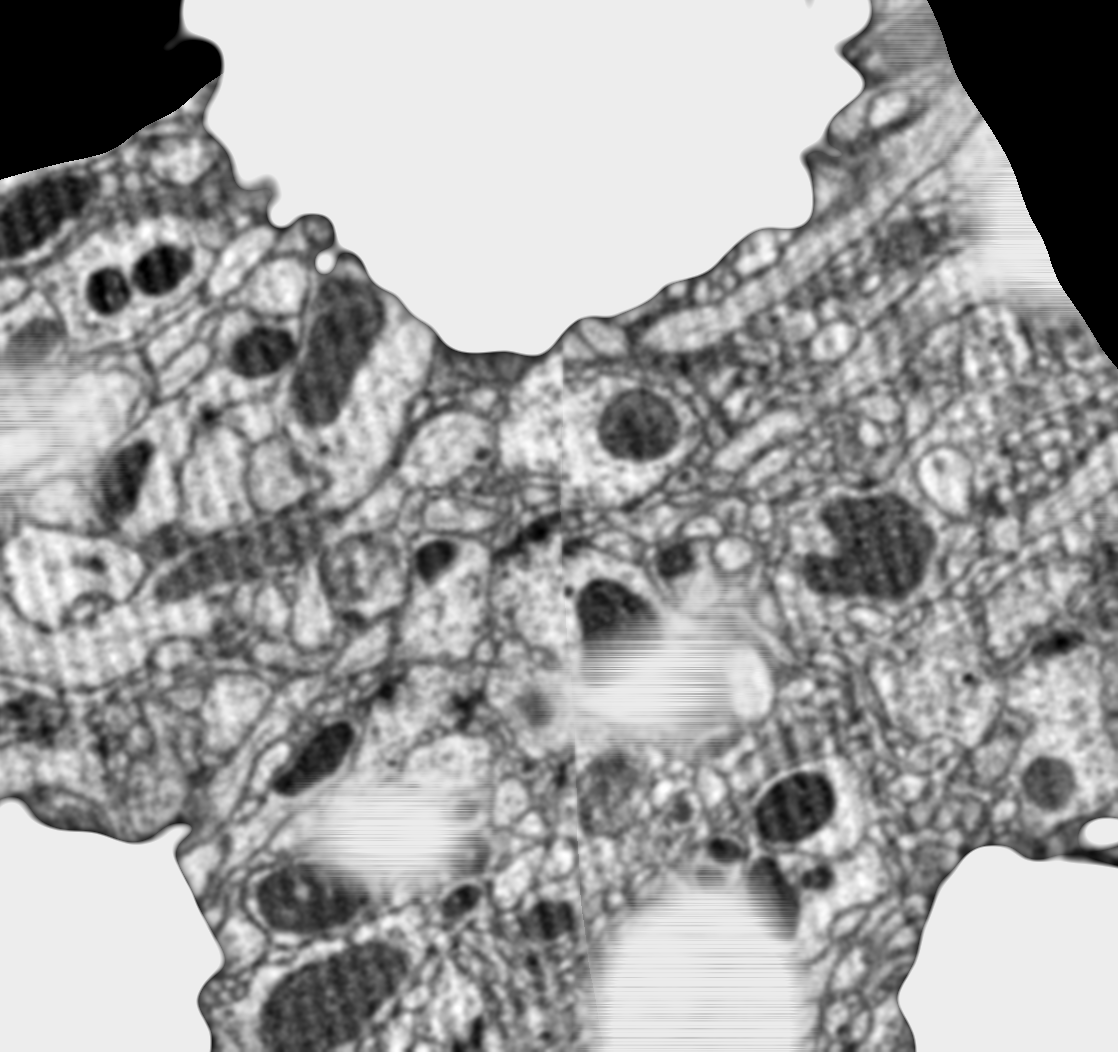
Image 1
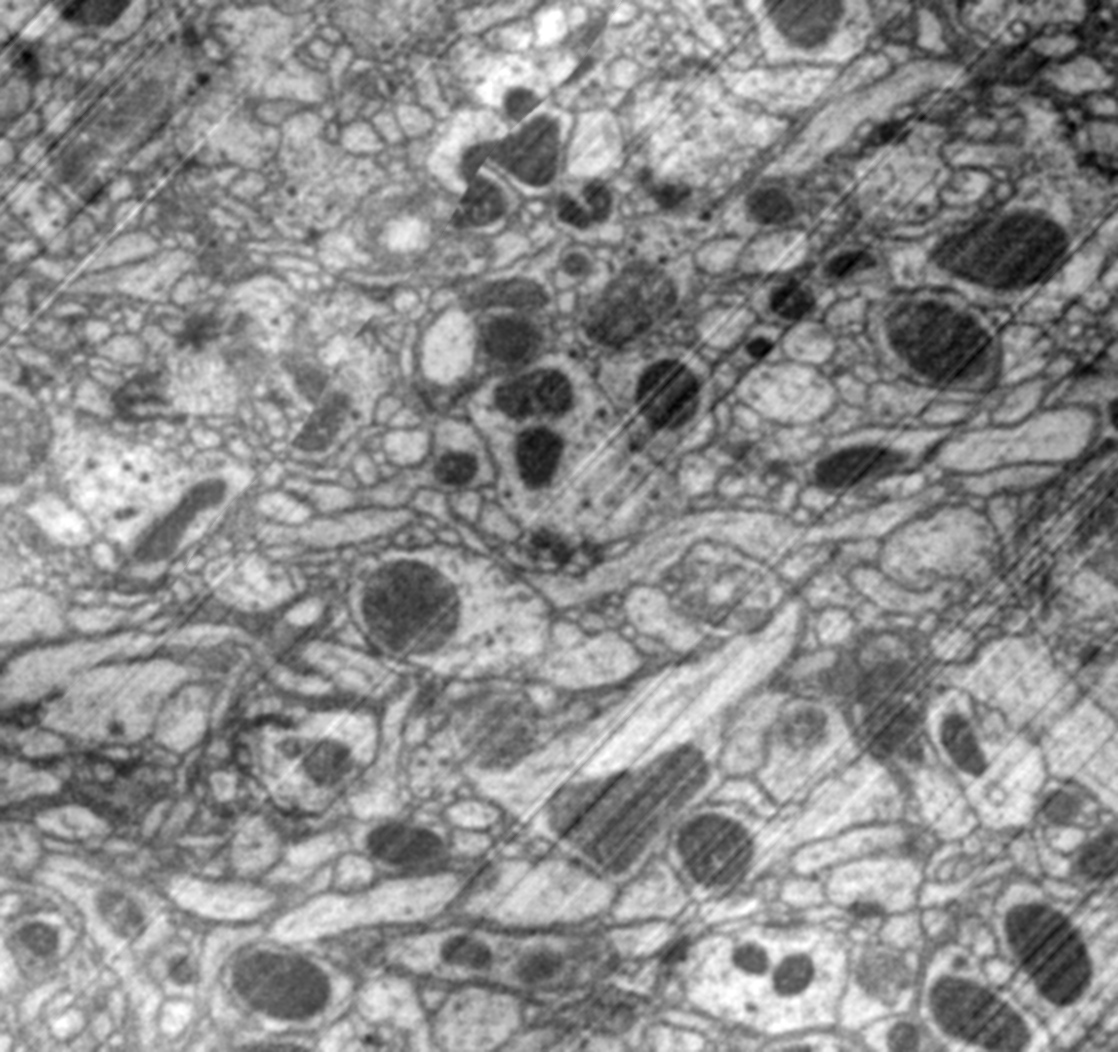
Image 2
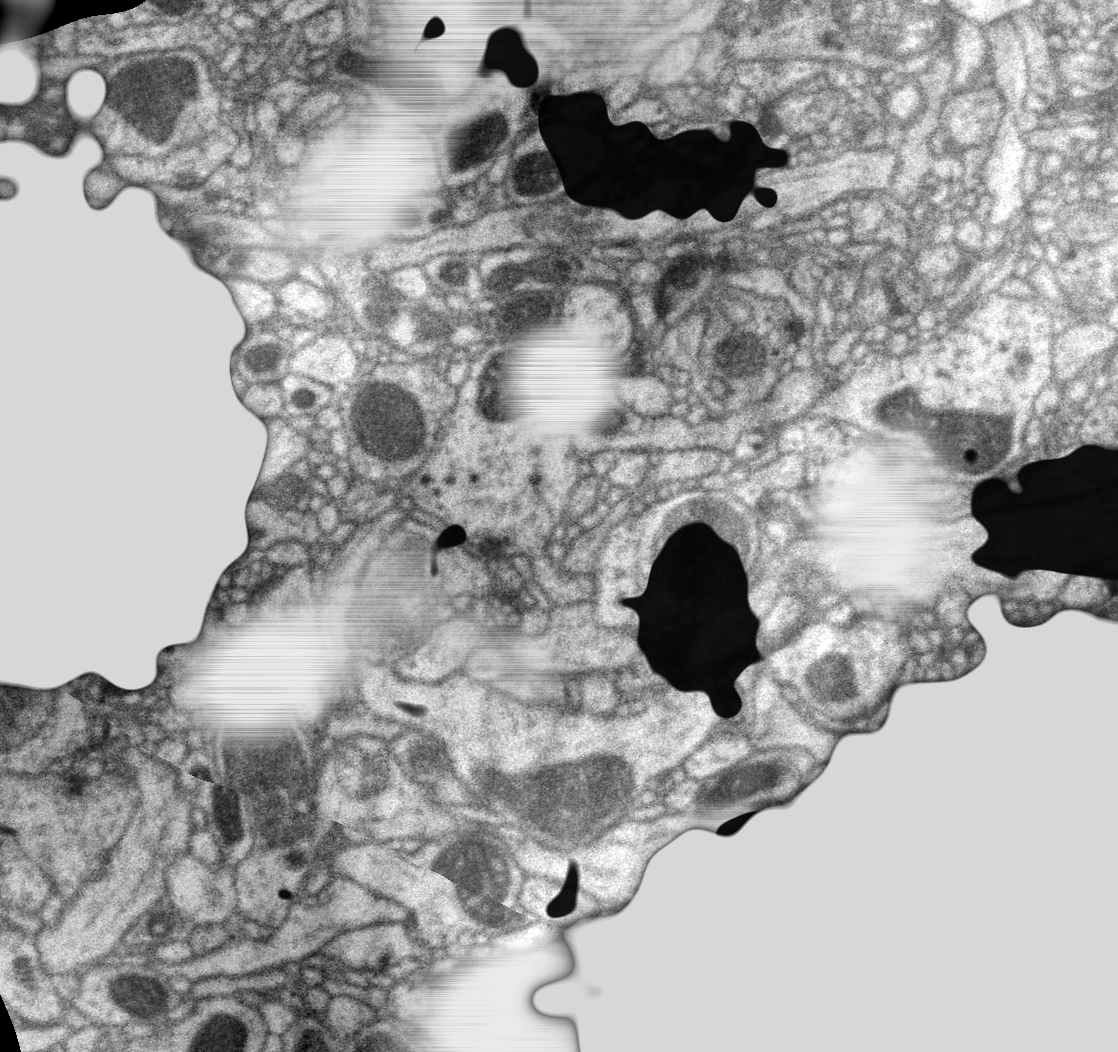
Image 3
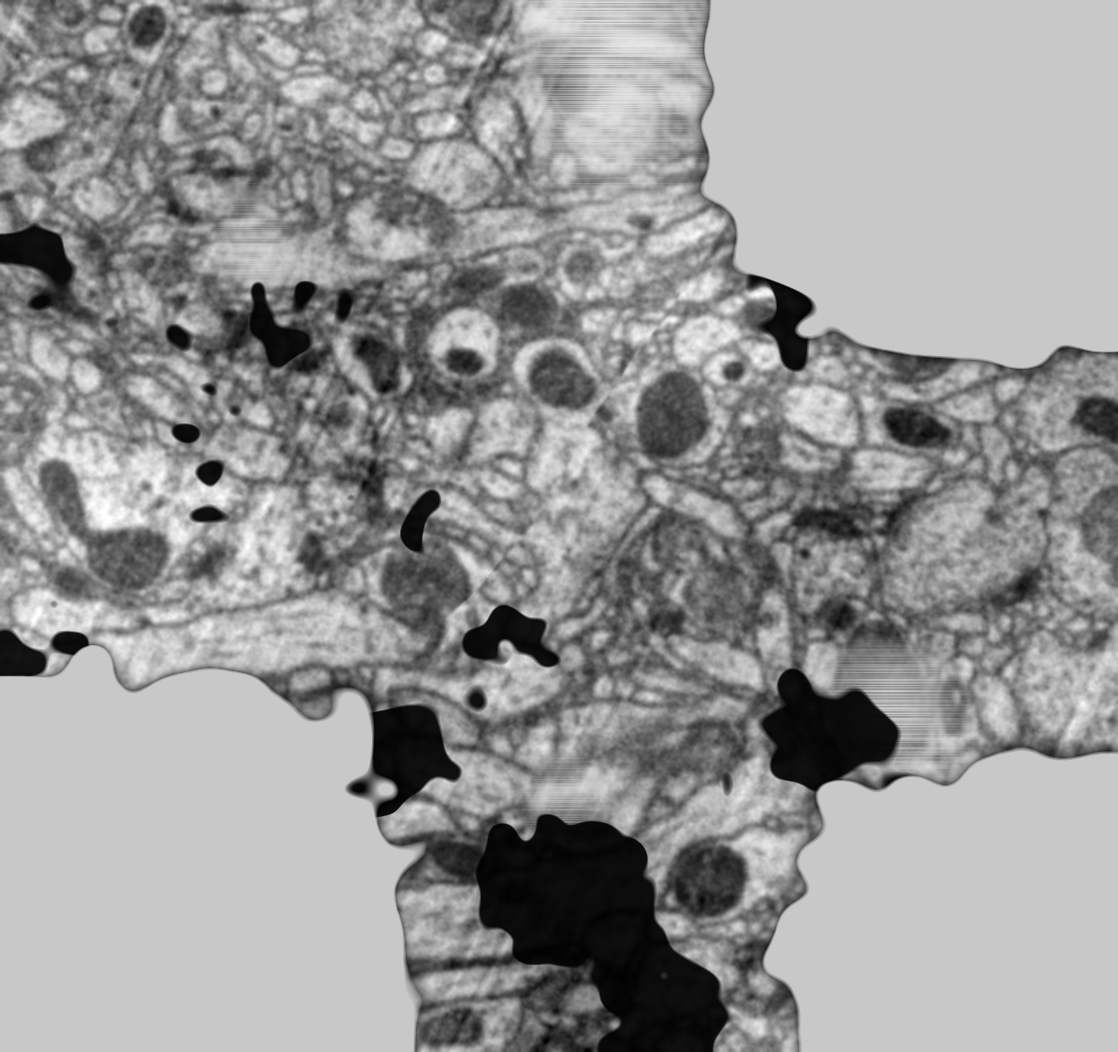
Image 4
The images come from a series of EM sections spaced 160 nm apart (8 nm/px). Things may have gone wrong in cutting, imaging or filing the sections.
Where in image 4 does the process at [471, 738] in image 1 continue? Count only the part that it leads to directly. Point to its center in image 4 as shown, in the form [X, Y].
[827, 415]

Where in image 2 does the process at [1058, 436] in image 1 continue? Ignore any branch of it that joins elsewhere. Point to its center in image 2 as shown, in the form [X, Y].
[125, 350]

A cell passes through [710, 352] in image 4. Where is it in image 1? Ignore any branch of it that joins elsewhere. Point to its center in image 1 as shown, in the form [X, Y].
[510, 799]

